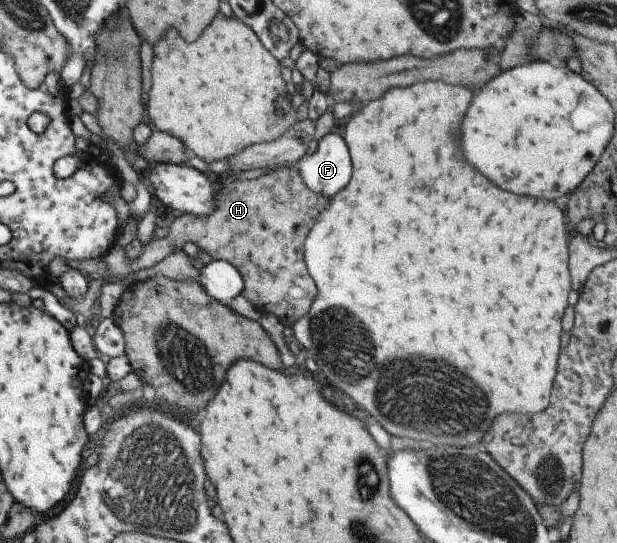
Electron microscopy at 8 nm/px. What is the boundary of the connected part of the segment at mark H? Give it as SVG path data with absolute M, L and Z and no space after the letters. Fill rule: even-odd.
M281 166L271 168L254 179L225 182L214 203L216 206L208 214L202 216L182 214L176 217L165 232L156 234L153 239L142 246L142 252L136 258L128 258L121 251L119 243L115 241L101 257L105 262L107 275L120 277L139 271L139 269L149 269L169 253L181 251L182 243L189 241L199 246L213 260L225 260L235 267L242 277L240 295L249 300L260 313L273 313L281 324L286 328L290 327L309 309L315 297L316 285L306 270L303 244L318 213L321 213L327 205L327 197L311 191L304 184L295 166Z

